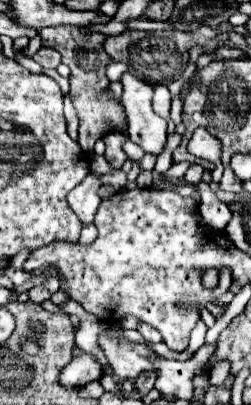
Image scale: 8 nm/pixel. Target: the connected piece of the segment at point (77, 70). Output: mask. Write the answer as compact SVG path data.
M59 26L59 28L43 28L37 32L41 36L43 46L55 48L63 64L71 68L71 92L69 98L77 110L79 116L79 146L83 152L93 152L93 144L97 138L105 136L105 132L125 132L125 112L121 112L121 102L109 92L109 78L105 76L105 70L111 62L111 56L105 52L103 34L91 34L83 36L79 28L73 26Z

